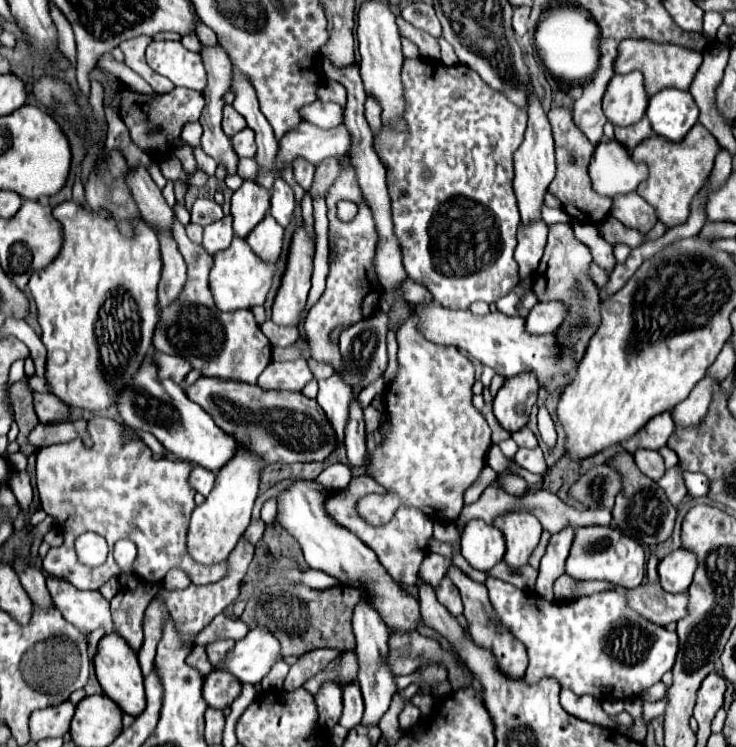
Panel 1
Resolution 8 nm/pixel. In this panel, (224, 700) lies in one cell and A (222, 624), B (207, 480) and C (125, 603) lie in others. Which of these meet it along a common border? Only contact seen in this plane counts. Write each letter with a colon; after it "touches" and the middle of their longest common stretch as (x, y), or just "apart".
A: apart
B: apart
C: apart

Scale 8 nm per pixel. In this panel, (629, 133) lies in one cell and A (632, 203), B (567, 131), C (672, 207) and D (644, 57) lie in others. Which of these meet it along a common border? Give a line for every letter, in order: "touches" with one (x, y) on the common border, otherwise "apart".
A: apart
B: apart
C: touches (642, 140)
D: apart

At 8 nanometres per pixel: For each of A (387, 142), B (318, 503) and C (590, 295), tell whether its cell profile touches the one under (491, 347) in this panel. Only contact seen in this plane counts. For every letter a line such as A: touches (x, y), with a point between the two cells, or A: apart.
A: touches (448, 307)
B: apart
C: touches (565, 347)

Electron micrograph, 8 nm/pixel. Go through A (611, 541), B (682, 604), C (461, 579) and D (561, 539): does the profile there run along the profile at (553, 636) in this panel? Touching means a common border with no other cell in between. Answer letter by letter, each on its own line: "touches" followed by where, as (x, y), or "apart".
A: touches (621, 587)
B: touches (640, 613)
C: touches (507, 629)
D: touches (543, 597)

